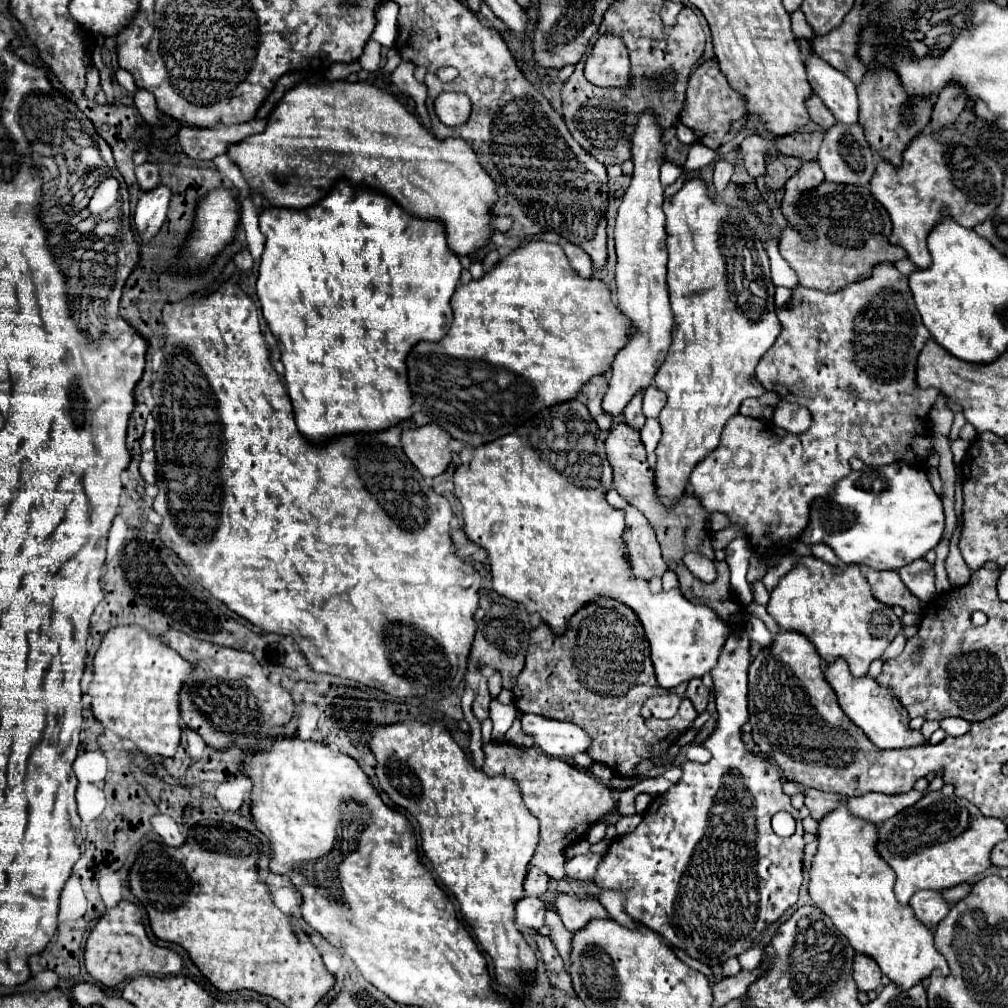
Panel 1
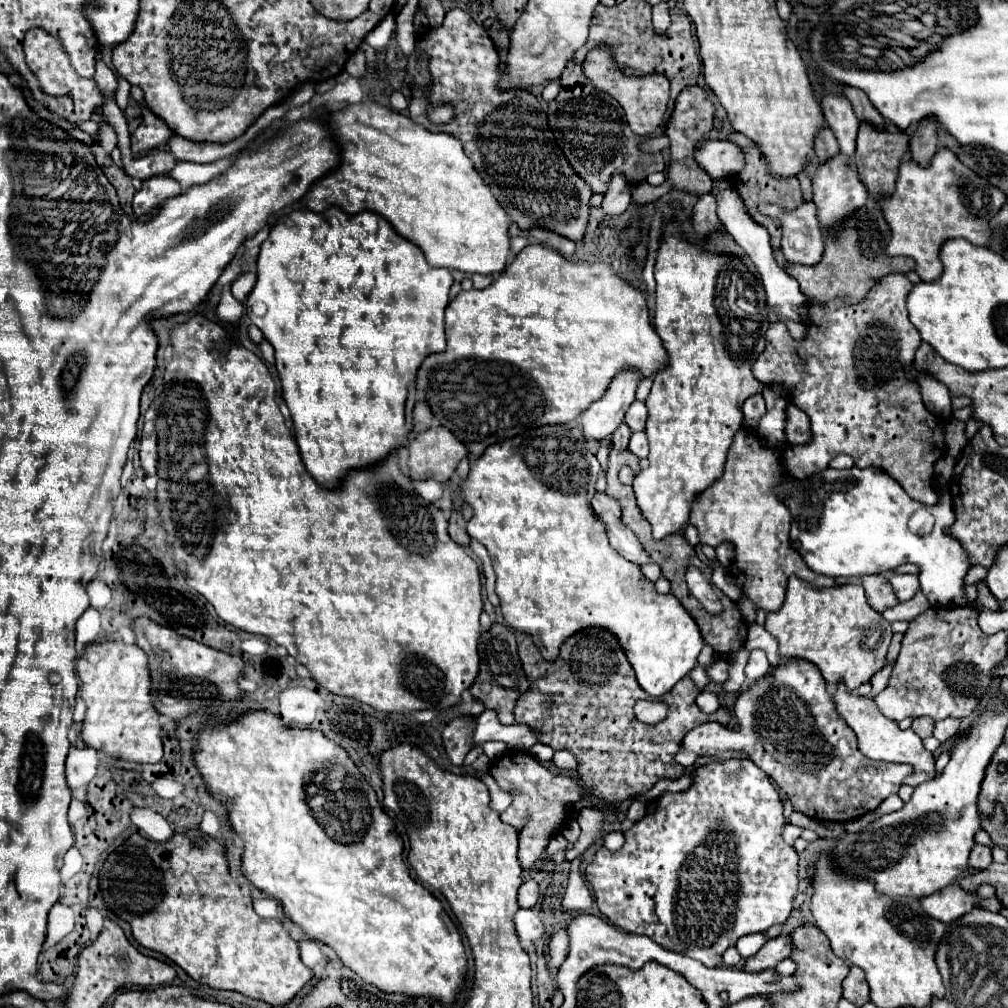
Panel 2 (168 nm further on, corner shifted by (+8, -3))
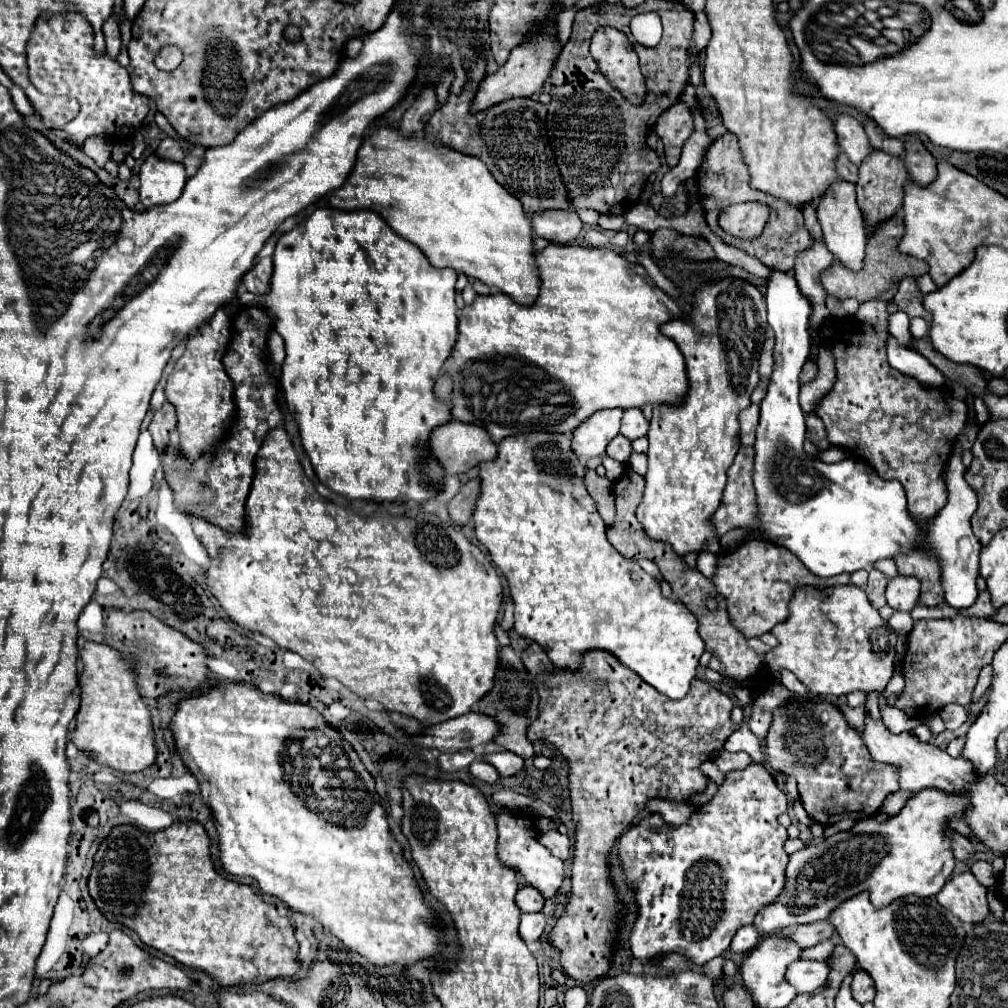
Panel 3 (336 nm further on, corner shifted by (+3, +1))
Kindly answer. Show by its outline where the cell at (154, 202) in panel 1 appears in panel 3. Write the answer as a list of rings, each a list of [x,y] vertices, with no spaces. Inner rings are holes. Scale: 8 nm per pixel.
[[[149,155],[147,161],[141,165],[141,187],[139,197],[145,207],[165,205],[175,201],[187,183],[183,163],[161,161],[155,155]]]

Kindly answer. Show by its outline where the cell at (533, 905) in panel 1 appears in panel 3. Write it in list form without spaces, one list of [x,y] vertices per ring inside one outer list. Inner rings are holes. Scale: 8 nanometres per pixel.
[[[521,913],[519,933],[525,943],[537,941],[545,931],[545,915],[543,913]]]

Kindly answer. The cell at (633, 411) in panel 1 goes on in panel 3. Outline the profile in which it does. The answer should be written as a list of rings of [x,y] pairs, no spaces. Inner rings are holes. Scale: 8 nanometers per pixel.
[[[617,435],[615,439],[611,439],[611,443],[607,445],[607,455],[625,463],[631,455],[631,441],[627,441],[627,437],[621,437]]]

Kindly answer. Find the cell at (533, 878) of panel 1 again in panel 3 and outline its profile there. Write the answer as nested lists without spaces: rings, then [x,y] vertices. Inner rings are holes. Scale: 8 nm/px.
[[[523,885],[519,891],[517,891],[517,905],[521,911],[527,911],[527,913],[533,913],[533,911],[541,911],[543,909],[543,895],[531,887],[531,885]]]

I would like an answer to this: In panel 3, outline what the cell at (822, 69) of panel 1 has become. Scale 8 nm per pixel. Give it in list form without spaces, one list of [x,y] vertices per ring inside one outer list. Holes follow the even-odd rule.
[[[839,115],[835,121],[835,133],[837,133],[839,147],[847,153],[847,157],[855,165],[859,165],[871,153],[871,145],[863,131],[863,125],[855,117]]]

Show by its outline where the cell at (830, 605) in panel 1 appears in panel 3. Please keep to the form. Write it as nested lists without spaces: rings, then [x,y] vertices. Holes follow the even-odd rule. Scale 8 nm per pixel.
[[[839,585],[829,589],[799,587],[789,601],[789,619],[775,625],[771,633],[779,639],[779,647],[765,655],[765,665],[771,673],[789,669],[797,679],[807,685],[813,695],[849,695],[851,691],[883,691],[893,675],[895,639],[897,633],[869,603],[865,591],[855,585]]]

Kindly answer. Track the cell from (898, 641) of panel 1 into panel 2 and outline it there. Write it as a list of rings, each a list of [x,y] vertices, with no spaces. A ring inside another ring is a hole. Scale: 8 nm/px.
[[[886,663],[886,667],[882,669],[882,673],[878,673],[878,675],[874,675],[872,677],[872,693],[870,693],[870,697],[876,697],[886,685],[888,685],[888,679],[890,679],[890,671],[892,671],[892,663]]]

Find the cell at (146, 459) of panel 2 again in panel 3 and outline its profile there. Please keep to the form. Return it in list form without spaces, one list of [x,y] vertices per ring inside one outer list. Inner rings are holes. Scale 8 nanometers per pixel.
[[[165,401],[163,407],[159,411],[155,411],[153,415],[153,421],[149,425],[149,433],[153,435],[153,443],[159,451],[159,455],[163,455],[167,451],[167,447],[171,445],[173,441],[173,433],[175,433],[175,407]]]

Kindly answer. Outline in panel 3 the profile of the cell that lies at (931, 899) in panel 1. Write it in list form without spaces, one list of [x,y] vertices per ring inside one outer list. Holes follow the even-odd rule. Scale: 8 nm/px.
[[[969,871],[951,877],[937,893],[937,901],[965,923],[979,923],[989,915],[987,889]]]

